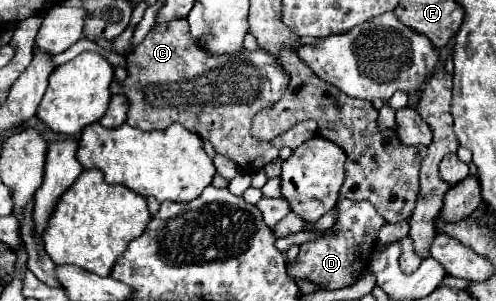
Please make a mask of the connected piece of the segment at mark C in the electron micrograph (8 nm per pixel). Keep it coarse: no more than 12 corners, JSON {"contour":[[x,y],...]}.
{"contour":[[154,25],[110,91],[134,127],[182,123],[242,171],[314,137],[252,137],[288,87],[260,49],[210,57]]}

